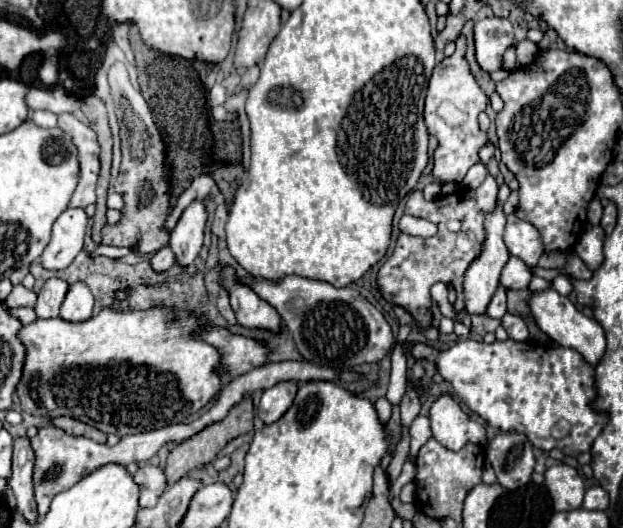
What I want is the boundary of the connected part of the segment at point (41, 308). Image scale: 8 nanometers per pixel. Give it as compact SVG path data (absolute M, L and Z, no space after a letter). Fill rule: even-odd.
M48 279L44 283L44 287L38 293L38 303L34 307L38 319L58 317L58 311L60 311L60 305L62 305L64 297L66 297L68 287L70 285L66 281L62 281L62 279Z

